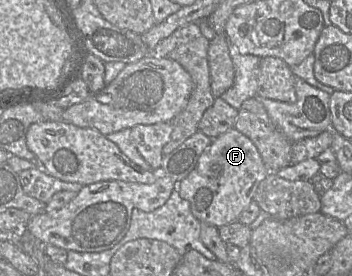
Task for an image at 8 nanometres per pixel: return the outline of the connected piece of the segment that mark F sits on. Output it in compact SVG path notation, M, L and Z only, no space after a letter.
M231 128L212 140L196 168L177 183L177 190L181 198L189 202L192 214L201 224L219 228L238 221L267 175L267 168L254 143L236 128Z

